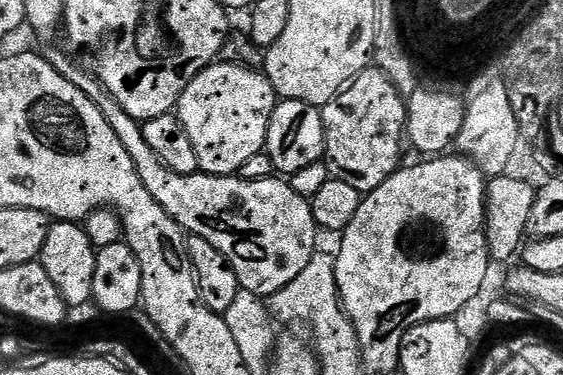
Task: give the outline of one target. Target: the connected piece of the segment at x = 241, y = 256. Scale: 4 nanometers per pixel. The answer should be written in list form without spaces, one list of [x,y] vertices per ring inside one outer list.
[[[61,51],[48,52],[47,58],[60,75],[67,77],[67,81],[78,87],[99,108],[103,117],[107,117],[107,125],[111,125],[123,149],[131,153],[135,173],[139,173],[139,181],[147,185],[147,193],[151,193],[151,197],[167,209],[182,231],[197,235],[219,249],[241,282],[241,290],[262,297],[278,293],[307,267],[319,247],[319,228],[311,213],[309,200],[295,193],[292,182],[281,177],[247,181],[237,175],[180,175],[167,169],[167,165],[155,157],[151,145],[143,141],[138,119],[128,115],[105,92],[97,78],[84,66],[76,67]]]

